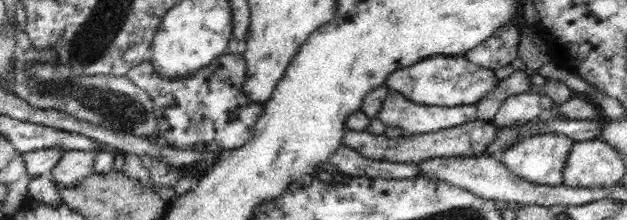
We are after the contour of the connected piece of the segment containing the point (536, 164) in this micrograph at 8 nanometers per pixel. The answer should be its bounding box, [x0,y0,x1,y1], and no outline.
[500,133,574,186]

